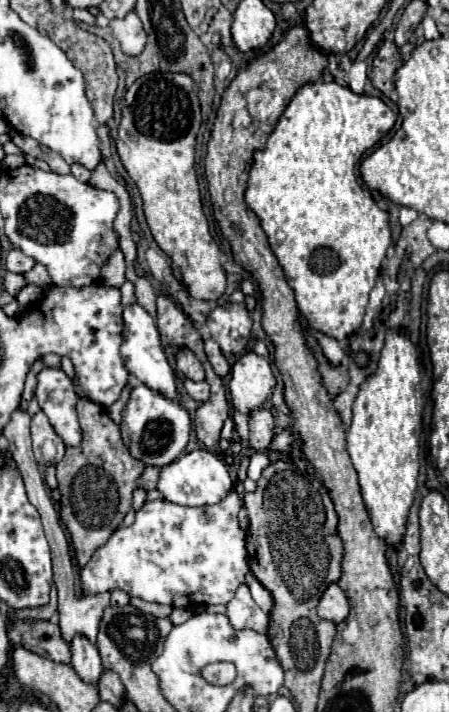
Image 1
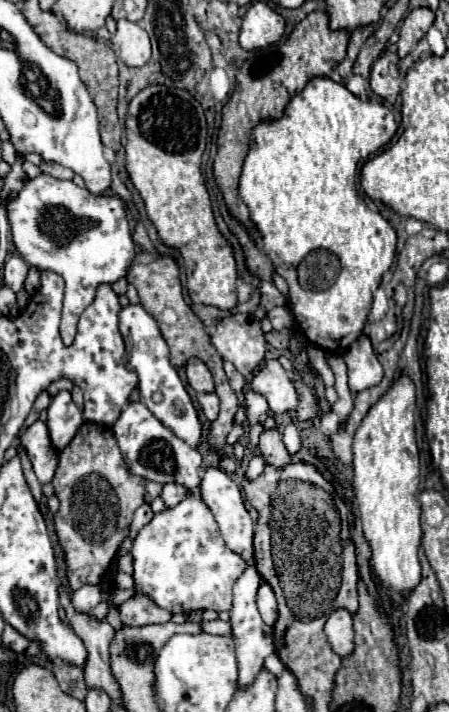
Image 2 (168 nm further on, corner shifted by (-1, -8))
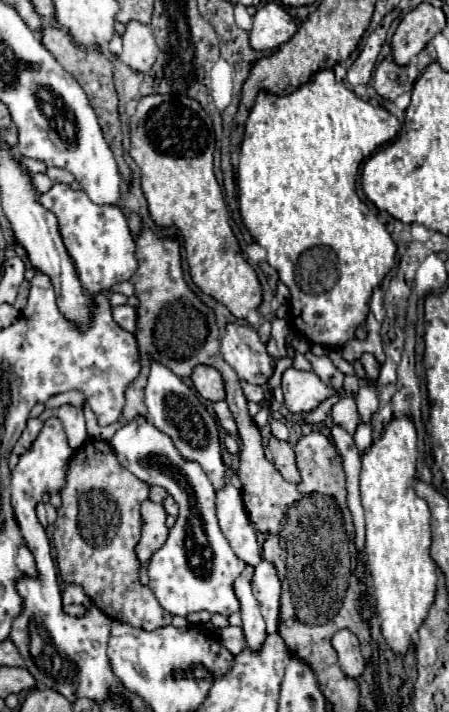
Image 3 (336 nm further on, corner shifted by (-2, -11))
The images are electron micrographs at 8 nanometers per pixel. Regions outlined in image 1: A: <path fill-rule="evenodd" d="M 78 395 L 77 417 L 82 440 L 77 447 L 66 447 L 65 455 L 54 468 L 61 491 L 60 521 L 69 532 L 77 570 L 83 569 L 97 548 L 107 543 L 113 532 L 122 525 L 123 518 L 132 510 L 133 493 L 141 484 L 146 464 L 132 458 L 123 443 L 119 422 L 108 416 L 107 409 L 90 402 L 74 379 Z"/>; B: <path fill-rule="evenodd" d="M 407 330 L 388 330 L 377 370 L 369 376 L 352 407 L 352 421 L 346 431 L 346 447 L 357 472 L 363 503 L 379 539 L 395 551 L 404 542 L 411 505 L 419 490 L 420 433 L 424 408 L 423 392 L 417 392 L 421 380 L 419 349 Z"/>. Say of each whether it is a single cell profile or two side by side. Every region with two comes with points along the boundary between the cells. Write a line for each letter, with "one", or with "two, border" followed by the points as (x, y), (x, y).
A: one
B: one

